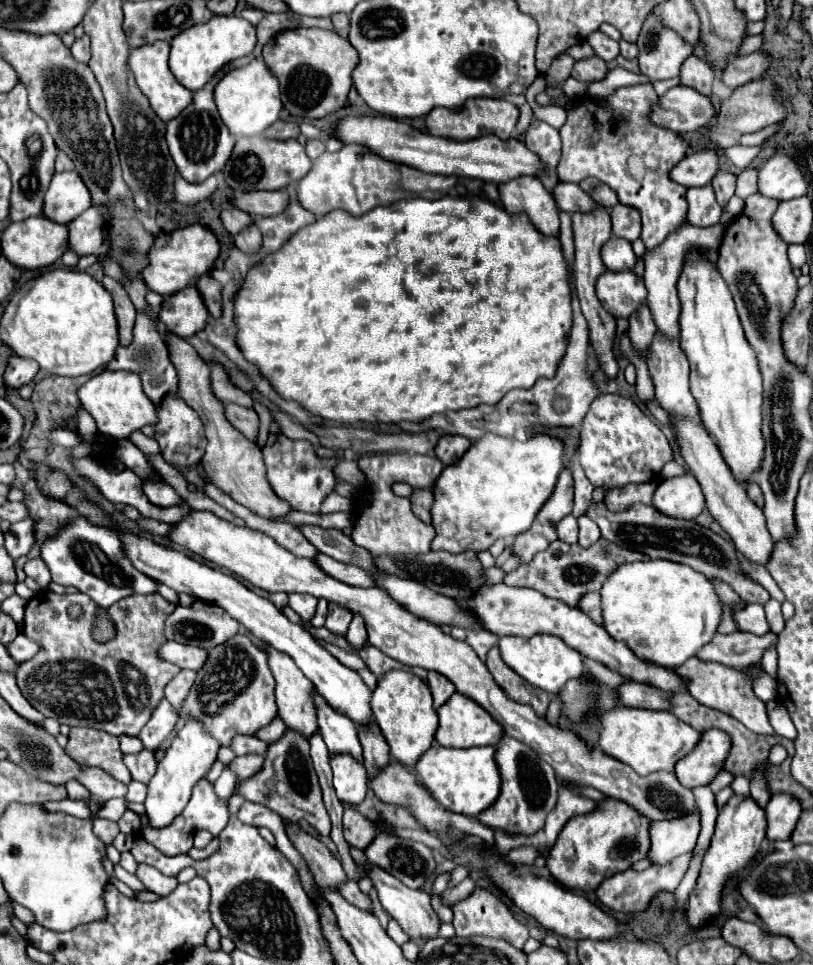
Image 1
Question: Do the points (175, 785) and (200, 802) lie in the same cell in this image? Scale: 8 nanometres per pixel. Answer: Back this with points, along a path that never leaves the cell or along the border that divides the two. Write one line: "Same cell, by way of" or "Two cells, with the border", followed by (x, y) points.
Two cells, with the border (175, 819), (182, 813), (185, 805), (188, 805), (193, 785), (196, 785), (196, 782), (201, 780), (201, 777), (206, 777)

